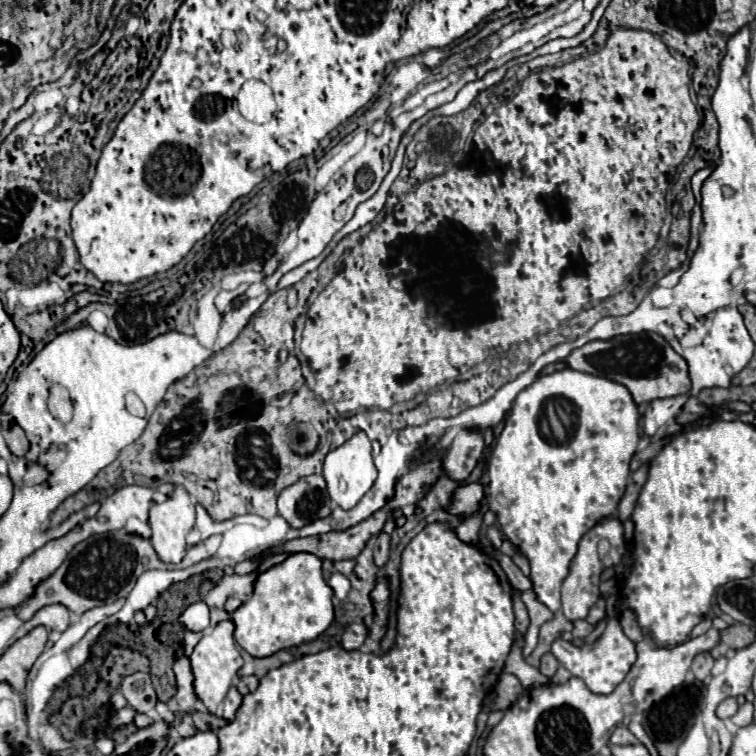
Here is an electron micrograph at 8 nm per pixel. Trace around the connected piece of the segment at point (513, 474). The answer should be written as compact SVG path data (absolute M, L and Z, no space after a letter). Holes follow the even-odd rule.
M562 369L540 377L516 397L508 417L504 419L504 429L488 465L490 511L496 515L510 543L530 561L530 579L538 601L552 611L560 609L560 585L568 575L572 559L576 557L580 539L594 525L598 525L598 521L610 519L616 513L618 501L628 483L630 459L634 457L640 441L638 419L638 407L624 385L574 369ZM552 395L574 395L572 409L564 409L570 411L568 419L572 419L572 427L568 427L564 437L562 433L554 433L550 427L548 409L552 407L548 407L548 401L552 401Z

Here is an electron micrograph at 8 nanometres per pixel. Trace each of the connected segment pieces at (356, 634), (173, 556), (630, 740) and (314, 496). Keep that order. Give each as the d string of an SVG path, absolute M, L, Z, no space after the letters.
M352 625L352 627L348 627L344 631L344 635L342 635L342 647L346 651L352 651L352 649L360 649L362 647L362 643L364 643L364 639L368 635L368 629L364 631L362 627L364 625Z
M176 487L174 493L150 509L152 545L164 563L180 563L188 551L186 535L194 527L194 501L182 489Z
M620 725L620 727L614 729L614 733L612 733L612 737L610 737L610 743L612 743L612 745L638 745L640 741L628 731L628 727Z
M304 477L296 481L296 485L284 489L278 497L278 513L294 529L328 517L332 513L332 501L328 497L324 477Z

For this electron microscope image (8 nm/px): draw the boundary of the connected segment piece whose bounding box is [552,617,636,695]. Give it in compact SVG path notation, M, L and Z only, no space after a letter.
M616 617L608 619L606 631L602 633L602 637L598 641L594 641L592 645L586 647L574 647L572 643L564 641L564 639L556 639L552 645L552 653L554 657L578 679L582 679L586 683L586 687L596 693L596 695L608 695L614 691L614 687L618 683L622 683L622 679L628 675L628 671L632 669L632 665L636 663L636 647L634 643L624 635L620 621Z

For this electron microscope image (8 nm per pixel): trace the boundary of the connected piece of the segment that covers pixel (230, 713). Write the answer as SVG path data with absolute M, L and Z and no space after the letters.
M232 685L230 687L230 691L228 691L228 695L226 695L226 699L224 699L224 719L228 719L228 721L232 721L234 717L236 717L236 711L240 709L240 705L242 705L242 693Z

